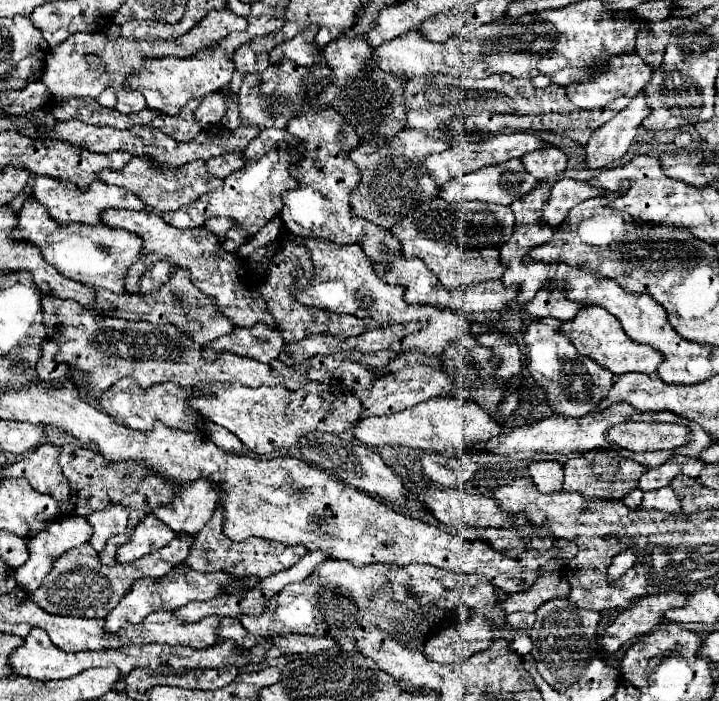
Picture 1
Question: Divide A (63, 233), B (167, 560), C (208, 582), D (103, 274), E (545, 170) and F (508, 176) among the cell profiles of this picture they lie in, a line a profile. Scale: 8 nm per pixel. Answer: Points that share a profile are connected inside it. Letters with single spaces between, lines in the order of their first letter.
A D
B
C
E
F

